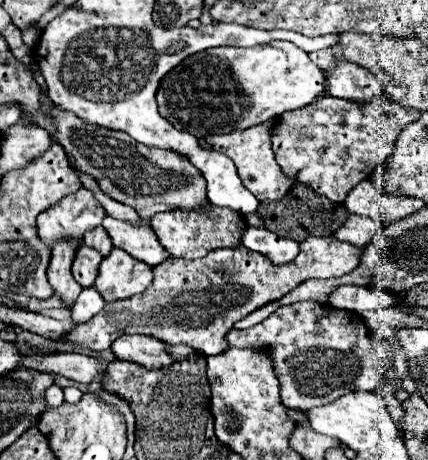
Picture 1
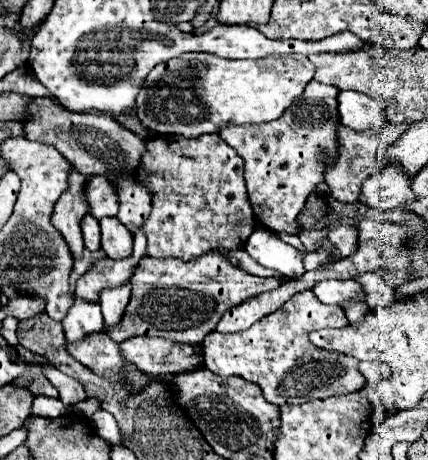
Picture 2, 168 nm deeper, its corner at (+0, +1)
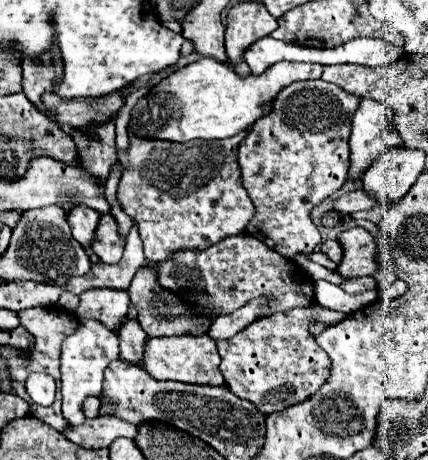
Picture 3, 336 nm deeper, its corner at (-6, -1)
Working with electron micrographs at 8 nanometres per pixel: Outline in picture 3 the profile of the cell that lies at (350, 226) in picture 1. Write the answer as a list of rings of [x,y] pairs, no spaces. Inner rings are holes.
[[[330,238],[330,240],[324,240],[322,242],[322,252],[326,252],[336,264],[340,264],[340,260],[342,260],[342,244],[336,240],[336,238]]]

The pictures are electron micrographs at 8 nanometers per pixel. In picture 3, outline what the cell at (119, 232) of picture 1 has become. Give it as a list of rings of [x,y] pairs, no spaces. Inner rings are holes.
[[[102,214],[92,250],[104,264],[116,264],[124,252],[124,238],[118,230],[118,222],[110,214]]]

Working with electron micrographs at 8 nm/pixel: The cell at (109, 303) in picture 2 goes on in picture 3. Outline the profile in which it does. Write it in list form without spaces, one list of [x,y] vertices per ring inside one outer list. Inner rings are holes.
[[[124,318],[116,336],[118,336],[118,342],[120,342],[120,356],[124,360],[130,360],[132,364],[140,364],[142,348],[144,348],[144,342],[148,340],[148,336],[142,332],[138,320]]]

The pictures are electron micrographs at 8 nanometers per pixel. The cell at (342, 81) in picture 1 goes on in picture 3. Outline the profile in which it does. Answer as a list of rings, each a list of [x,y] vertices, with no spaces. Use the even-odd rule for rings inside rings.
[[[362,98],[352,118],[350,136],[350,172],[348,178],[356,180],[386,148],[402,146],[402,138],[390,124],[390,108],[376,100]]]

